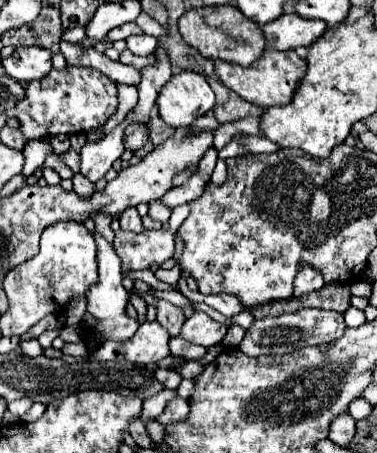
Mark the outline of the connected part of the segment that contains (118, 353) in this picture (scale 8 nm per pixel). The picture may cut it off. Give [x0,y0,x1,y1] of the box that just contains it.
[89,322,171,364]

